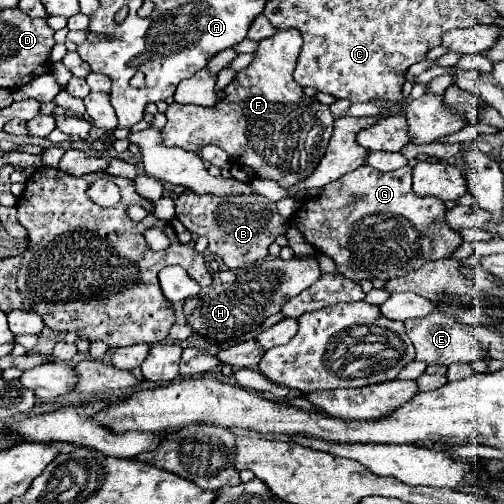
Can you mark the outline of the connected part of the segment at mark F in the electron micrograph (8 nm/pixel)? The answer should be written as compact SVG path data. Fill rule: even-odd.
M298 30L276 32L272 38L262 40L254 62L236 74L236 80L226 86L226 98L214 108L184 112L184 106L170 104L166 112L168 122L162 130L166 144L194 154L208 144L220 146L234 162L252 168L260 178L274 180L284 188L308 178L330 142L334 116L328 106L306 98L304 90L292 78L300 44L302 36ZM288 104L296 104L296 110L282 110Z

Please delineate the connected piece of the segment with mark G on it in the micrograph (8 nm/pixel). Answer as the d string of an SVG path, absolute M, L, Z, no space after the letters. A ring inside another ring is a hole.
M362 166L342 176L342 180L324 186L318 198L304 202L292 216L292 226L296 226L306 242L320 254L336 262L338 274L360 282L406 276L426 262L452 256L464 240L458 230L446 224L444 216L446 204L442 200L414 196L410 166L394 172L378 172L370 166ZM342 210L348 210L344 212L346 218L340 214Z

